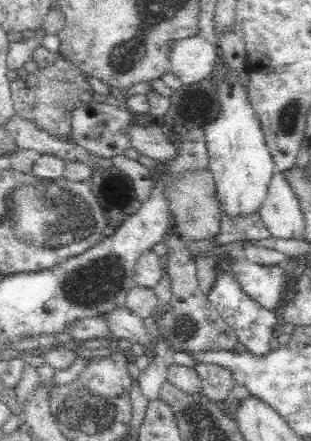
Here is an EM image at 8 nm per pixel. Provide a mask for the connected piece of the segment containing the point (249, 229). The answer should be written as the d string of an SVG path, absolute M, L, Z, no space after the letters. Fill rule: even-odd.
M257 212L248 218L234 220L223 216L218 235L211 237L211 242L213 245L222 246L237 241L268 239L270 236L271 233L264 226L262 217Z

